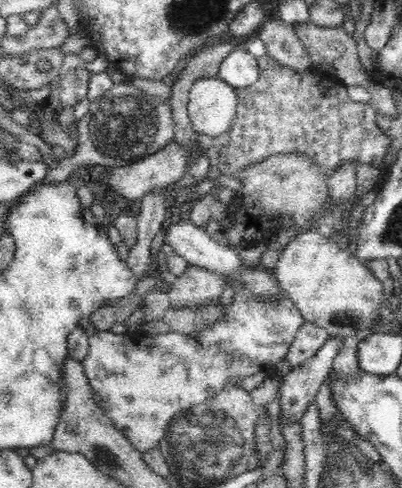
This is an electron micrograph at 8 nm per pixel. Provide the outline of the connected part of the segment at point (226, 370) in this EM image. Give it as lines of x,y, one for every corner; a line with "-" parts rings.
240,288
232,300
232,304
226,308
226,314
223,315
223,319
217,321
213,326
210,326
204,333
200,335
186,335
179,333
161,333
154,337
148,337
145,334
137,334
131,336
129,334
114,333
110,331
97,331
90,334
90,350
88,356
81,361
86,379
93,389
93,393
96,393
102,397
100,403
104,414
109,418
109,421
127,438
127,441
133,445
140,453
146,453
153,449
159,449
160,440
167,436
167,431
171,423
175,423
178,420
187,420
190,418
191,408
196,405
202,404
204,401
208,401
212,396
220,394
224,390
224,386
228,386
233,378
245,378
245,376
252,376
252,374
258,374
258,372
270,372
272,366
276,365
282,360
286,360
290,352
290,346
294,344
296,340
296,332
300,330
300,326
304,324
306,320
302,317
301,312
296,308
296,305
290,300
289,294
280,288
276,292
276,296
268,296
268,302
264,302
255,296
253,292

